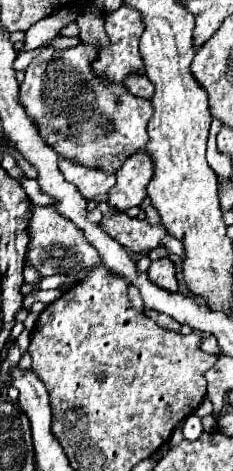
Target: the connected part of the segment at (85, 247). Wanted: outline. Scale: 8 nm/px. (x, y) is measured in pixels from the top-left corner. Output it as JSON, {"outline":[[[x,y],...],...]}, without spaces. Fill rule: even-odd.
{"outline":[[[30,201],[30,219],[28,219],[28,253],[26,263],[34,267],[42,277],[58,273],[76,273],[80,269],[92,269],[100,265],[96,249],[88,245],[82,237],[82,231],[76,229],[68,219],[56,213],[54,207],[40,207]]]}

